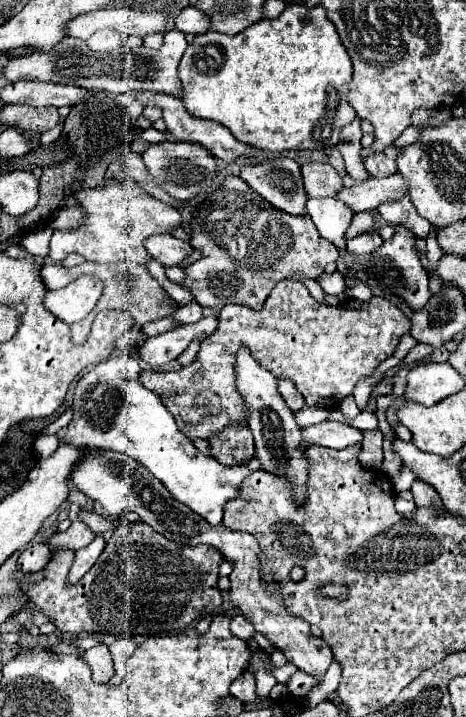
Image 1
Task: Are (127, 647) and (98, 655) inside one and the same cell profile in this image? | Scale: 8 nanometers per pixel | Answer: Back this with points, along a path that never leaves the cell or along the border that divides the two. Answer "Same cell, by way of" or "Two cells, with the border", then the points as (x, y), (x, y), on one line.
Two cells, with the border (107, 685), (107, 683), (115, 674), (113, 657), (111, 656), (109, 647)

